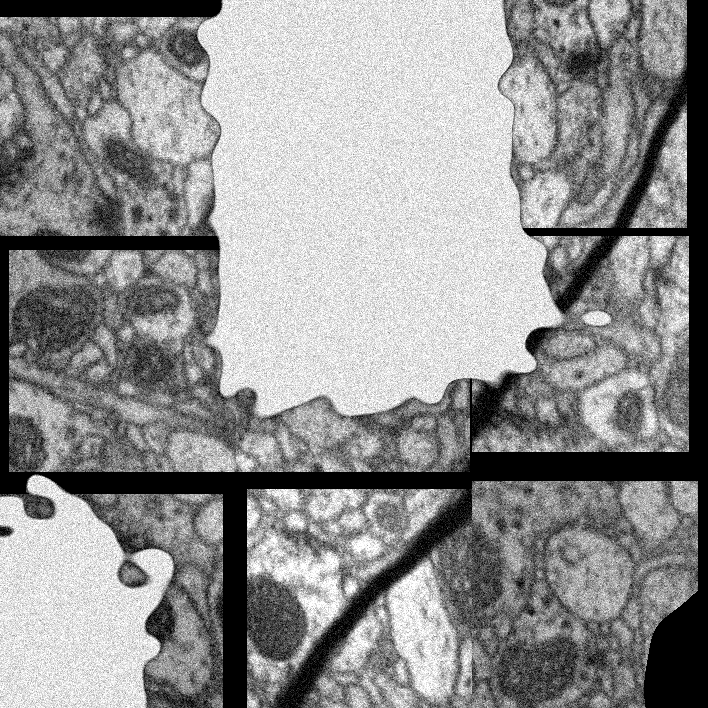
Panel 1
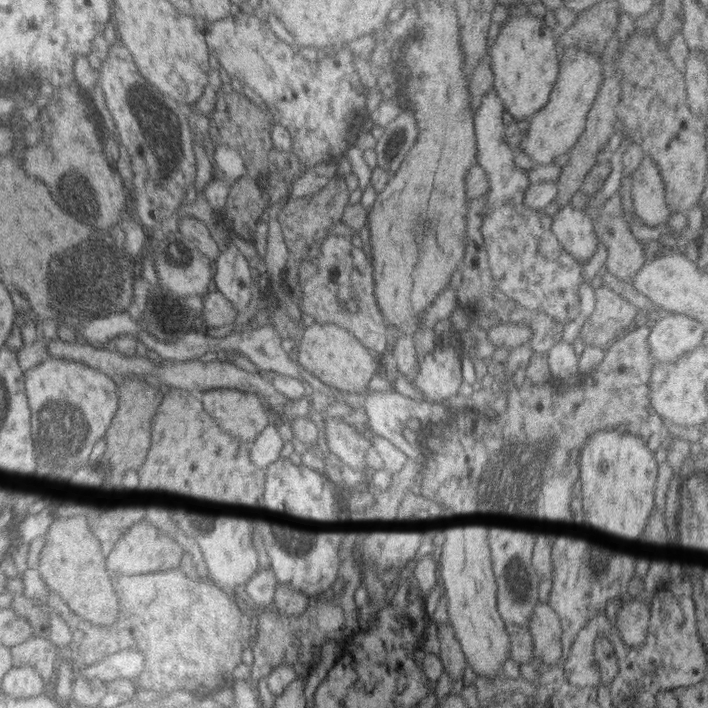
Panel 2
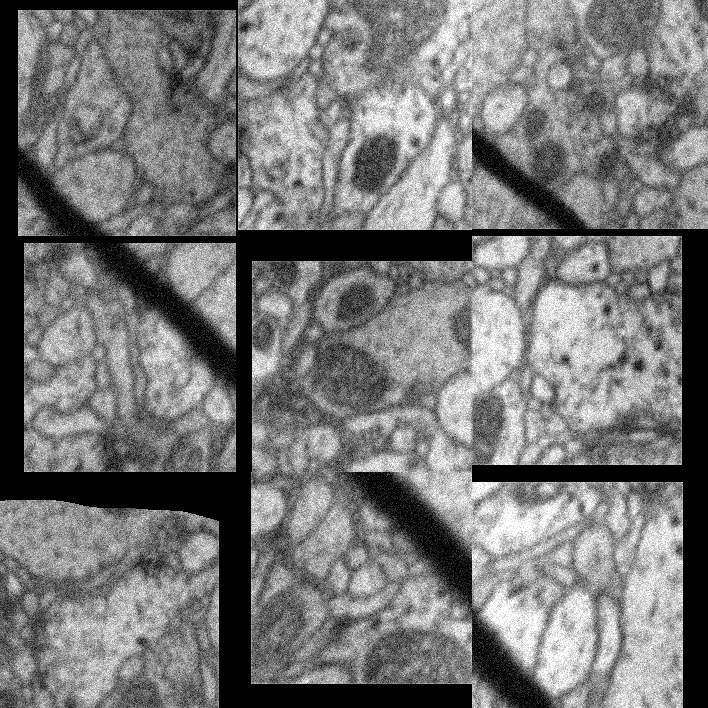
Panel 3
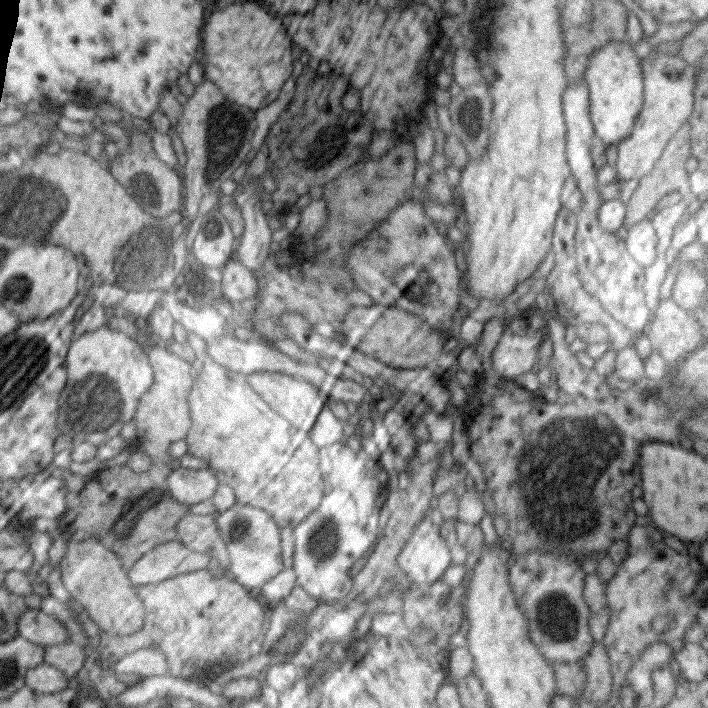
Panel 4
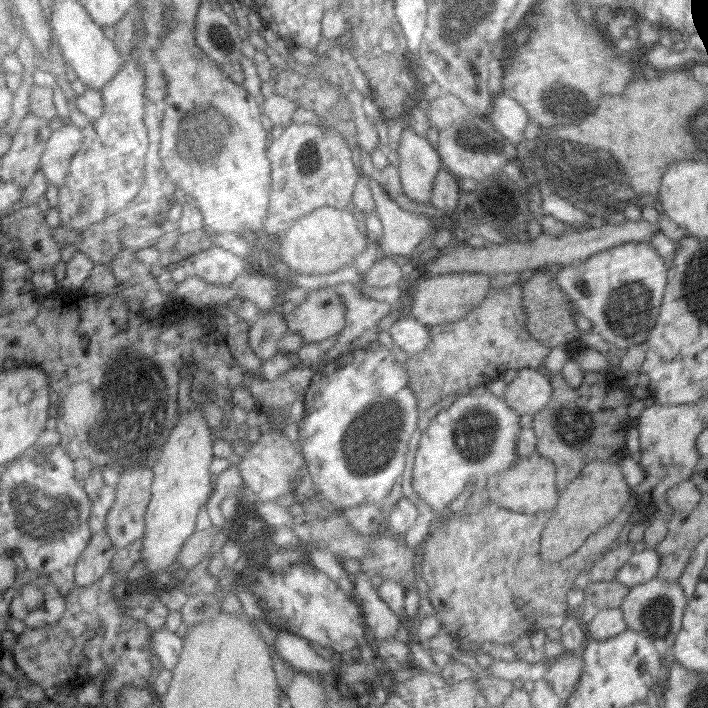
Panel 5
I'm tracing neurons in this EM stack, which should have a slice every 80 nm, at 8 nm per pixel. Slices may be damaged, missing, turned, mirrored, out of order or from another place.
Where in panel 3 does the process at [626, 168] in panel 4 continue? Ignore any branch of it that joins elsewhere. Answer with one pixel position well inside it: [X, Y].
[506, 626]

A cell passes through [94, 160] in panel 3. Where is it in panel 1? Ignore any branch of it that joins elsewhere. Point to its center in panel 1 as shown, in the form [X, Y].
[315, 409]

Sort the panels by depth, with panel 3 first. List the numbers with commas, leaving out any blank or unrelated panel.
3, 4, 2, 5, 1

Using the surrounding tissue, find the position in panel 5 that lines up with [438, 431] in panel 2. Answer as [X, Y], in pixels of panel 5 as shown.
[211, 311]

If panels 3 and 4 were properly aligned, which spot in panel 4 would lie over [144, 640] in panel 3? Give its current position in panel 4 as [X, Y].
[341, 70]

